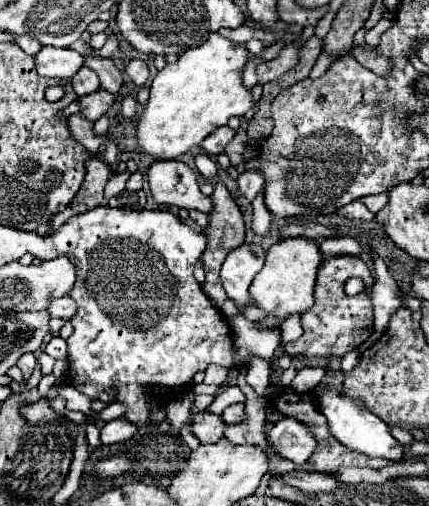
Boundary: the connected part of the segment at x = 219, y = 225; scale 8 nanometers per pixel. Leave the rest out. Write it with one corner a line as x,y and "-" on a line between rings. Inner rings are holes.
217,183
215,185
215,191
211,195
211,201
213,201
213,209
211,209
211,215
209,215
209,223
205,227
205,237
207,237
207,247
203,251
203,267
205,267
205,283
203,283
203,291
205,295
211,299
211,303
215,307
223,307
223,303
227,301
227,293
223,291
221,287
221,279
219,279
219,269
223,265
223,259
227,257
227,253
239,245
243,245
245,241
245,225
243,225
243,217
241,217
241,211
237,207
237,203
233,201
233,197
229,195
227,187
223,183

